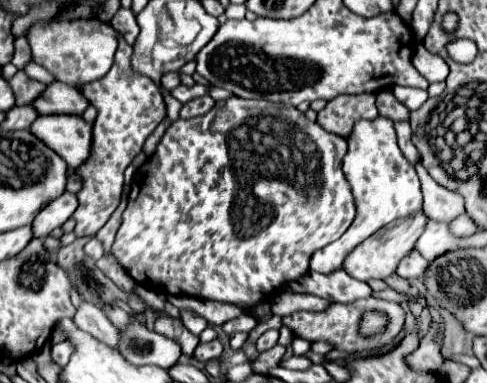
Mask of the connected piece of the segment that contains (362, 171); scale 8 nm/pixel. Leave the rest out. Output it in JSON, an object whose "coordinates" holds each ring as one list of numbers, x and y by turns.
{"coordinates":[[386,117,372,121,358,121,352,135,348,137,348,153,344,157,344,175,352,185,356,199,356,219,352,227,336,241,312,255,310,269,320,273,332,273,342,267,344,259,356,249,364,239,374,235,378,229,388,225,392,219,410,215,412,211,422,211,420,181,414,167,404,159,396,143,394,123]]}

